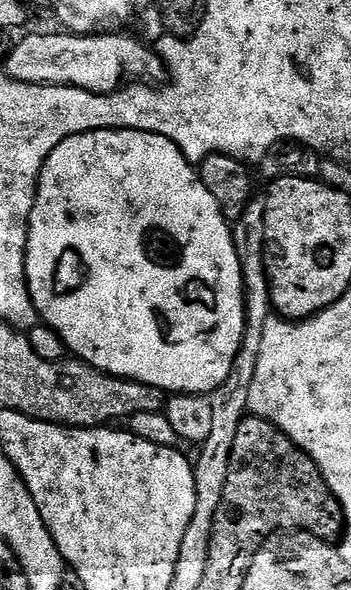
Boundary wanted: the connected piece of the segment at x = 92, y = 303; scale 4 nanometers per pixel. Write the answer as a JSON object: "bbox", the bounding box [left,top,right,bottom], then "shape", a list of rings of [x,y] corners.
{"bbox":[26,130,244,396],"shape":[[[91,130],[62,140],[62,144],[50,152],[36,184],[36,199],[30,212],[26,280],[39,321],[61,338],[69,355],[103,374],[150,384],[169,395],[208,396],[219,388],[226,376],[230,376],[230,368],[234,368],[234,356],[238,356],[244,331],[244,285],[238,252],[232,239],[232,226],[222,208],[218,208],[218,200],[214,200],[206,184],[202,184],[197,167],[188,162],[178,144],[166,140],[166,136],[141,130]]]}

